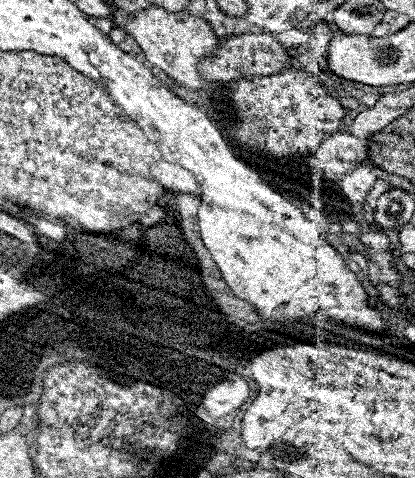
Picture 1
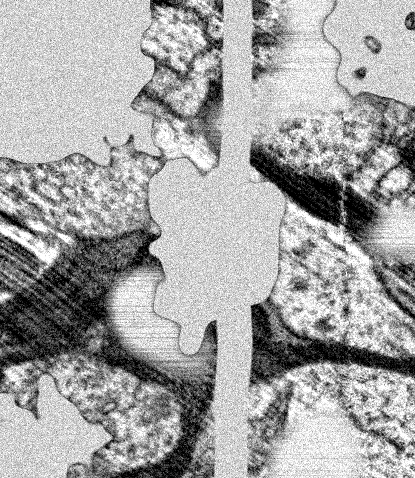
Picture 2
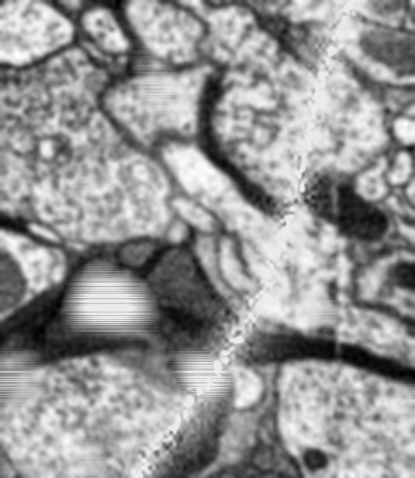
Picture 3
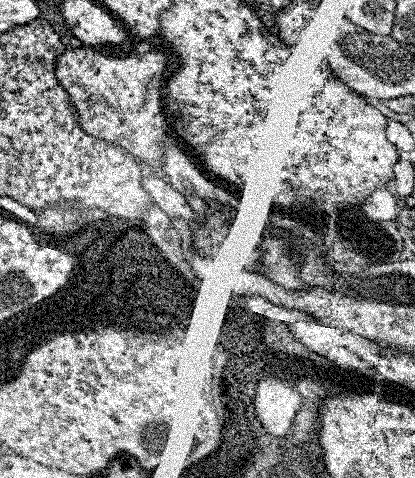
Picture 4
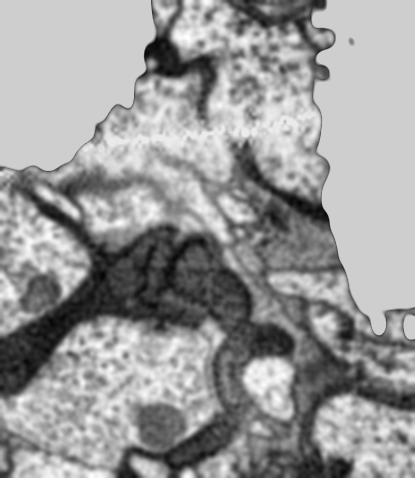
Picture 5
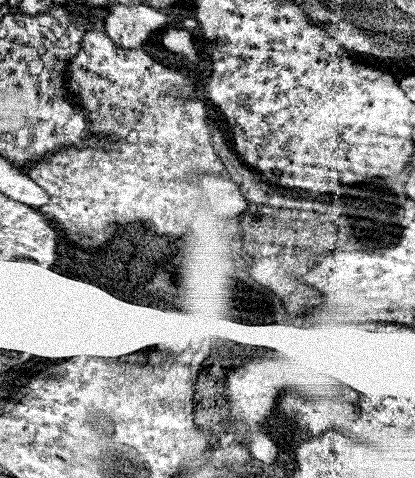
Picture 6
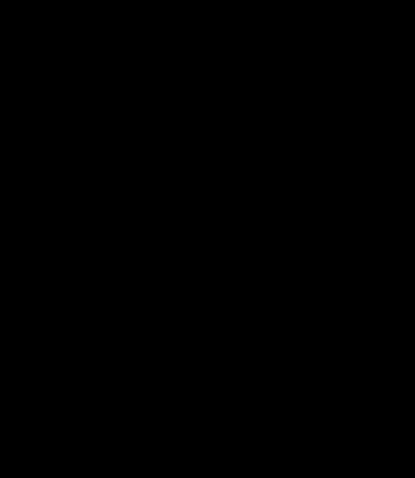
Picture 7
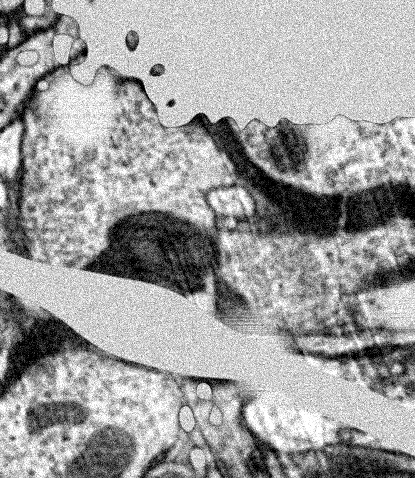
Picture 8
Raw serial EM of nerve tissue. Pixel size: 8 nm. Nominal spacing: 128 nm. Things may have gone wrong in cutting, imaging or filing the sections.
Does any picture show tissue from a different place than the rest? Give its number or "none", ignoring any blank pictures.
none

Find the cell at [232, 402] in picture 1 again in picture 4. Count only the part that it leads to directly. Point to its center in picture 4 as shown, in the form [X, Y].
[277, 403]

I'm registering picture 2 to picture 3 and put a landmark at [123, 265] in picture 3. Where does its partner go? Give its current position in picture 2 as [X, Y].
[112, 256]

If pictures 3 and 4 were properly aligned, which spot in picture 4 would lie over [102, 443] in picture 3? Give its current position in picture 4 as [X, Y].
[111, 432]

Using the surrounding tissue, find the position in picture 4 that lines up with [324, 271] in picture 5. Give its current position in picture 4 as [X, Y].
[299, 279]

